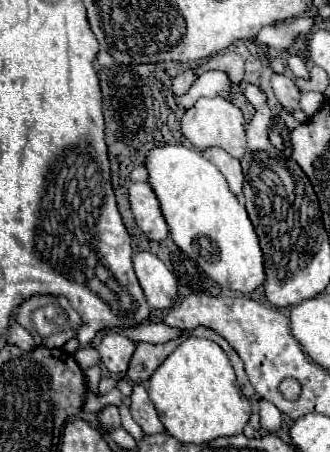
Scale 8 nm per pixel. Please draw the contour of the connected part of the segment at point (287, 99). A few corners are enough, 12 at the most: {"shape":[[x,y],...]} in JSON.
{"shape":[[285,74],[271,80],[283,108],[305,124],[309,116],[299,106],[299,88]]}

